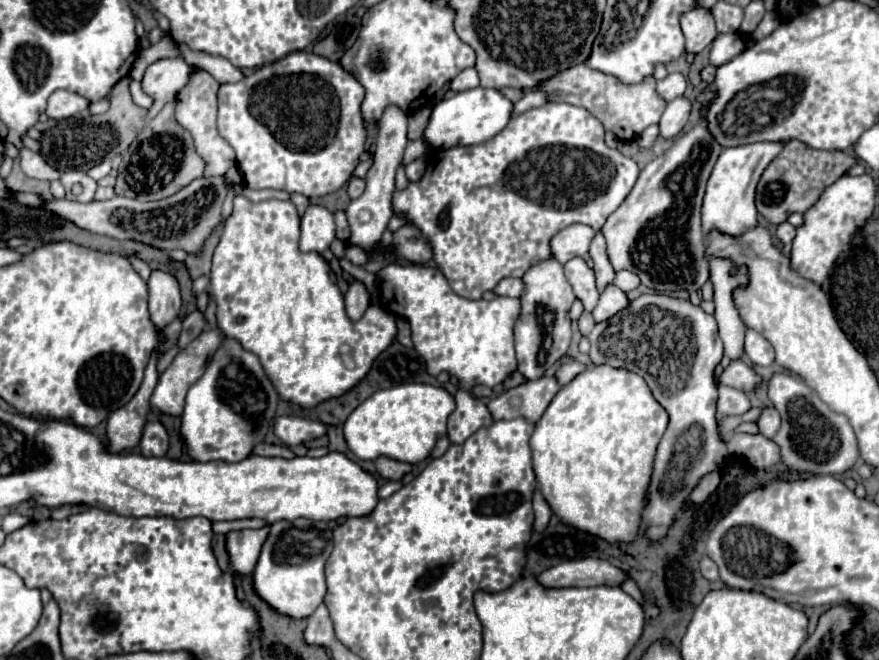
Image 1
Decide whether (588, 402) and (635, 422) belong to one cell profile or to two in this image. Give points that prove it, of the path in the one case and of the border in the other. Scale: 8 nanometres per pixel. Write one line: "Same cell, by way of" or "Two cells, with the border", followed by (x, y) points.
Same cell, by way of (616, 413)

